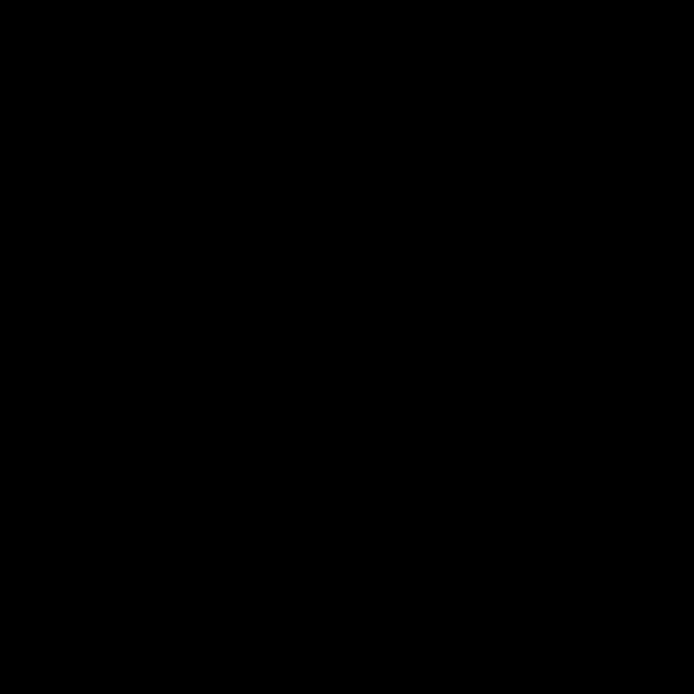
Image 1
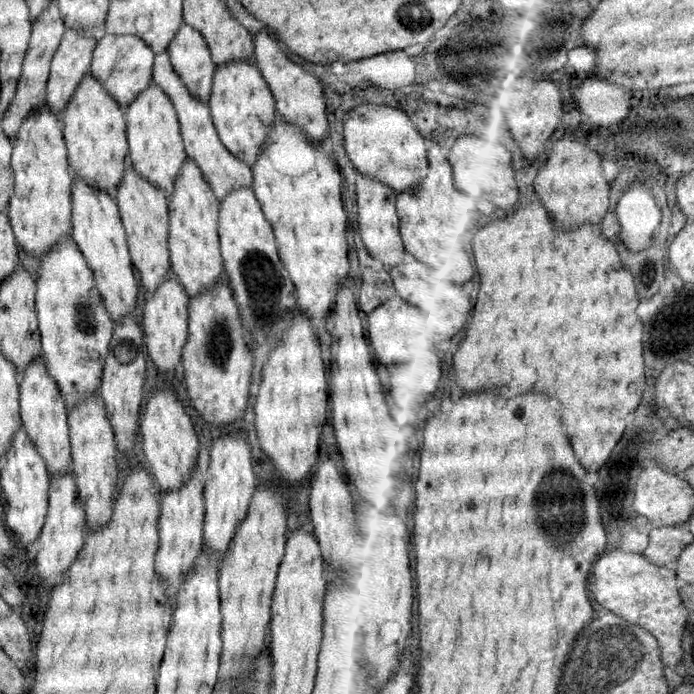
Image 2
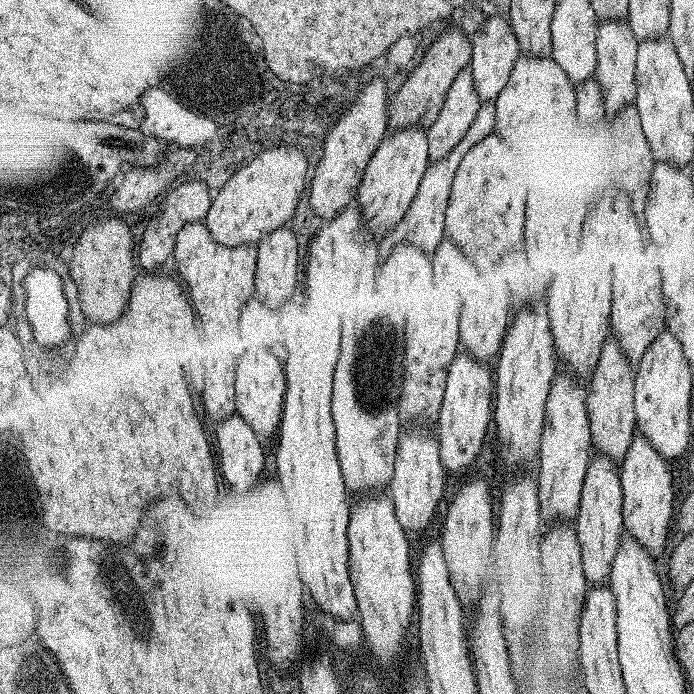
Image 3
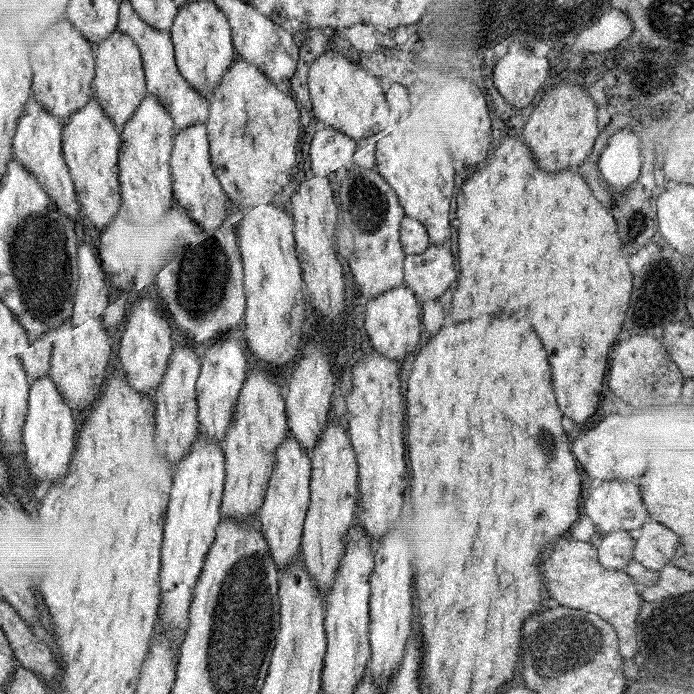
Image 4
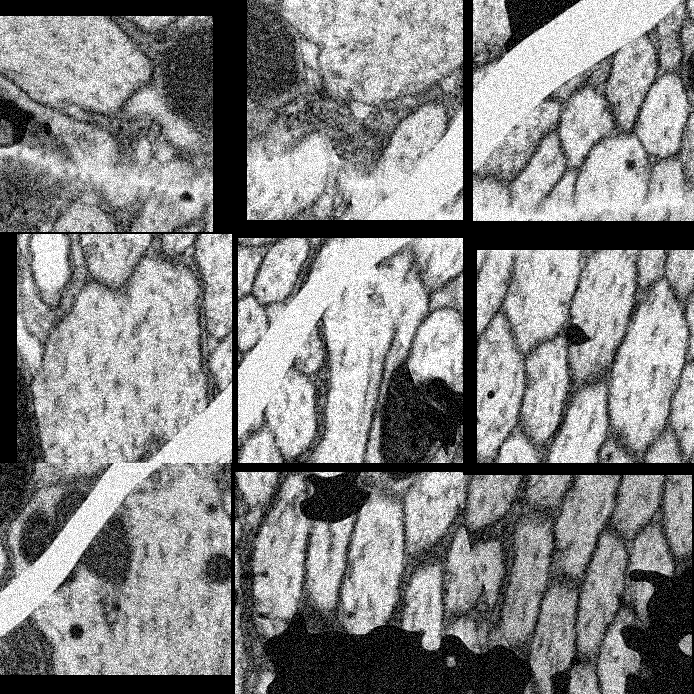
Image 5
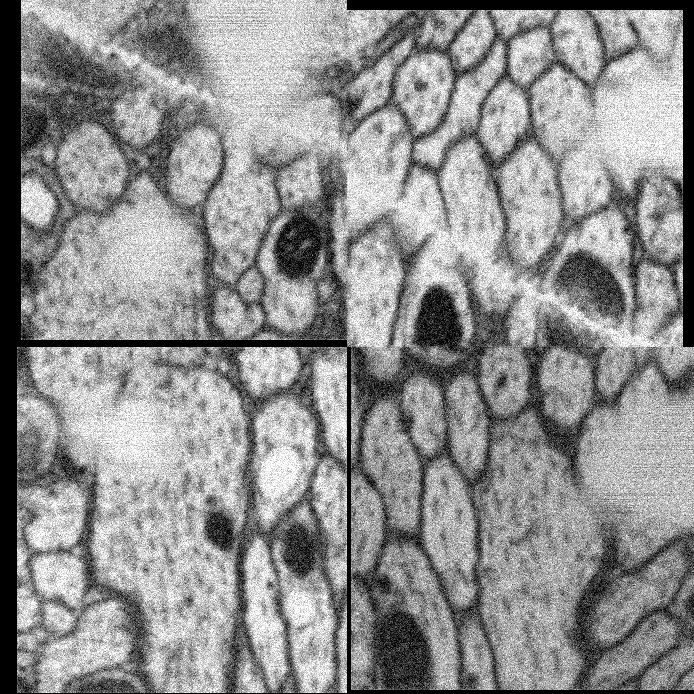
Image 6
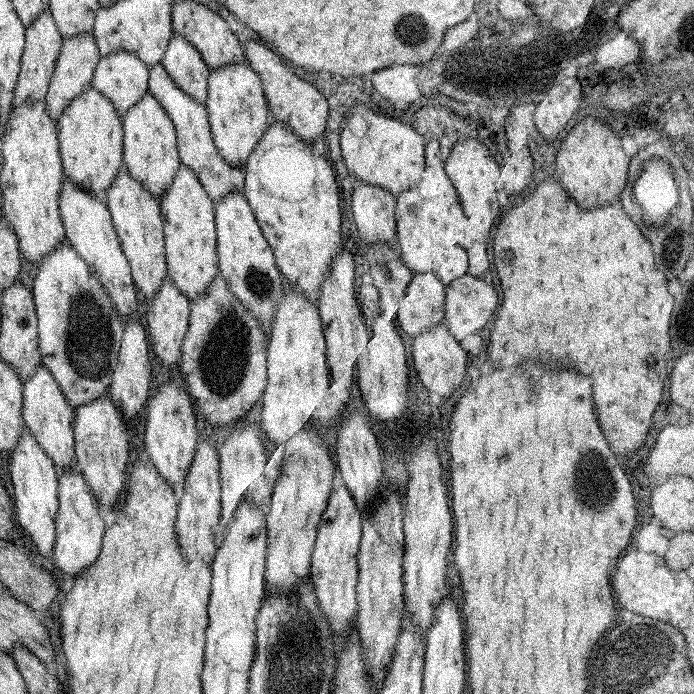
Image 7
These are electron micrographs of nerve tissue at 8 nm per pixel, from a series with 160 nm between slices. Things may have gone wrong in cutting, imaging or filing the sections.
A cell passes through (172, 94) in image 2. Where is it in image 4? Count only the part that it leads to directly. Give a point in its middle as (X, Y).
(164, 81)

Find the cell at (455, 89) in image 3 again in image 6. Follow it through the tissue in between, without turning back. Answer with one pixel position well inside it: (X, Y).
(472, 42)

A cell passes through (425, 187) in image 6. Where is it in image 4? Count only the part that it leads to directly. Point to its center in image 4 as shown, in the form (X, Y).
(197, 188)

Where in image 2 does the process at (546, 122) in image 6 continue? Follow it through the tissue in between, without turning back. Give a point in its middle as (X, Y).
(95, 136)

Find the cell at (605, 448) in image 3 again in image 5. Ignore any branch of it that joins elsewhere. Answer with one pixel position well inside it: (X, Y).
(638, 499)

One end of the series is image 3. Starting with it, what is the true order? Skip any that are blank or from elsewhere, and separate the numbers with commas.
3, 5, 2, 7, 4, 6

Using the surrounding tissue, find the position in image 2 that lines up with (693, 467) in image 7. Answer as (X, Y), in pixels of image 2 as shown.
(663, 465)

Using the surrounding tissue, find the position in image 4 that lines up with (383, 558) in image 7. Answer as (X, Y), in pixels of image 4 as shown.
(330, 540)

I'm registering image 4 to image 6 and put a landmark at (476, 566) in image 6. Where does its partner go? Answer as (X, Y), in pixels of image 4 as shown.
(171, 508)

